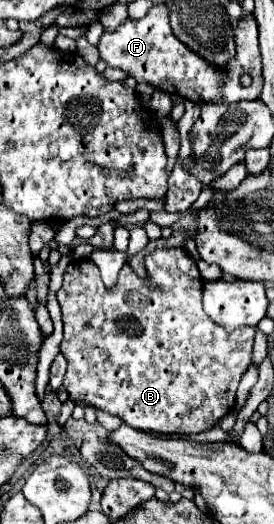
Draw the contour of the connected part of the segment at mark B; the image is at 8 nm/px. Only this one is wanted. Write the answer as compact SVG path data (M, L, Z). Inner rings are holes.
M184 249L152 251L152 253L146 255L144 265L146 265L146 277L138 277L136 271L128 263L124 263L124 267L118 273L116 285L112 289L108 289L102 283L100 271L98 271L94 261L72 259L68 263L68 267L64 271L64 283L62 283L60 291L56 293L60 309L62 309L62 321L64 321L64 339L60 343L60 351L64 353L64 357L68 361L68 369L66 369L66 375L64 375L64 387L70 393L72 401L86 401L88 405L96 405L98 409L120 417L124 423L128 423L130 427L136 427L136 429L156 431L156 433L180 433L180 435L208 431L216 425L218 419L228 415L236 405L236 389L238 389L240 377L244 375L244 371L248 369L248 365L252 361L254 329L252 327L238 327L236 331L228 333L228 331L224 331L224 327L220 327L218 323L212 323L212 319L208 319L208 315L204 315L204 309L202 309L202 277L198 273L196 263L192 261L192 257Z

